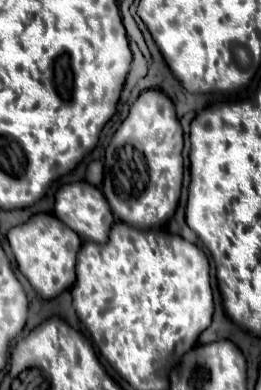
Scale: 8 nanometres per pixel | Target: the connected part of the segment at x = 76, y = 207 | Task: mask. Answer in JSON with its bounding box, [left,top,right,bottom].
[54,181,114,243]

